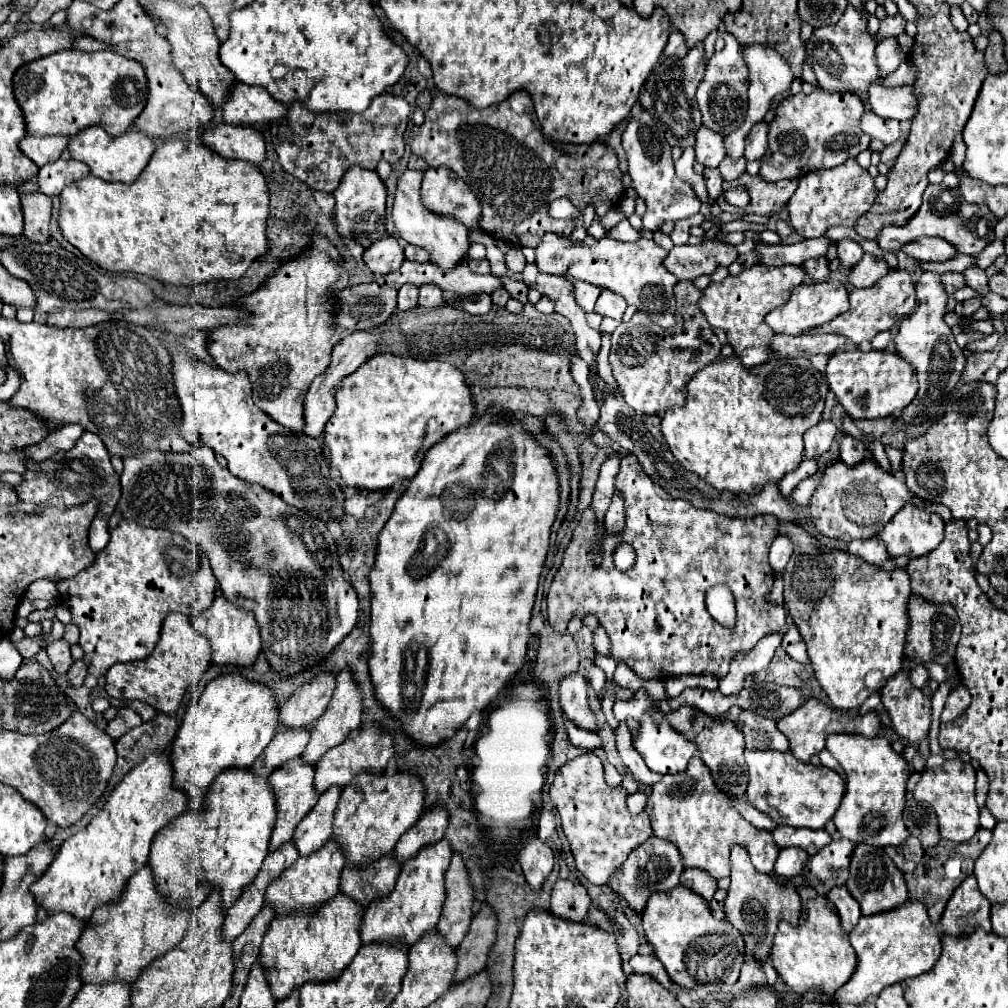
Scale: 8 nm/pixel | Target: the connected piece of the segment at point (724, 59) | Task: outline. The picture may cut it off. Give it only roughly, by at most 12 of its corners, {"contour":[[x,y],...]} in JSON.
{"contour":[[740,43],[706,63],[696,91],[702,125],[736,131],[748,109],[748,65]]}

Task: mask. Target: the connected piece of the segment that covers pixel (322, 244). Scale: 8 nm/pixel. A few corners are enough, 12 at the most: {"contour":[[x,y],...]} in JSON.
{"contour":[[316,233],[240,299],[210,355],[292,431],[334,347],[344,261]]}

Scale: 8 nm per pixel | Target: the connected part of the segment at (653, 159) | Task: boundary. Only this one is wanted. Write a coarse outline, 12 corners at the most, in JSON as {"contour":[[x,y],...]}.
{"contour":[[650,113],[622,145],[644,231],[696,215],[700,199],[676,177]]}

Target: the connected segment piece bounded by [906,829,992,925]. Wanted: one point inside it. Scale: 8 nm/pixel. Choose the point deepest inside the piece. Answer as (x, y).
(943, 868)

